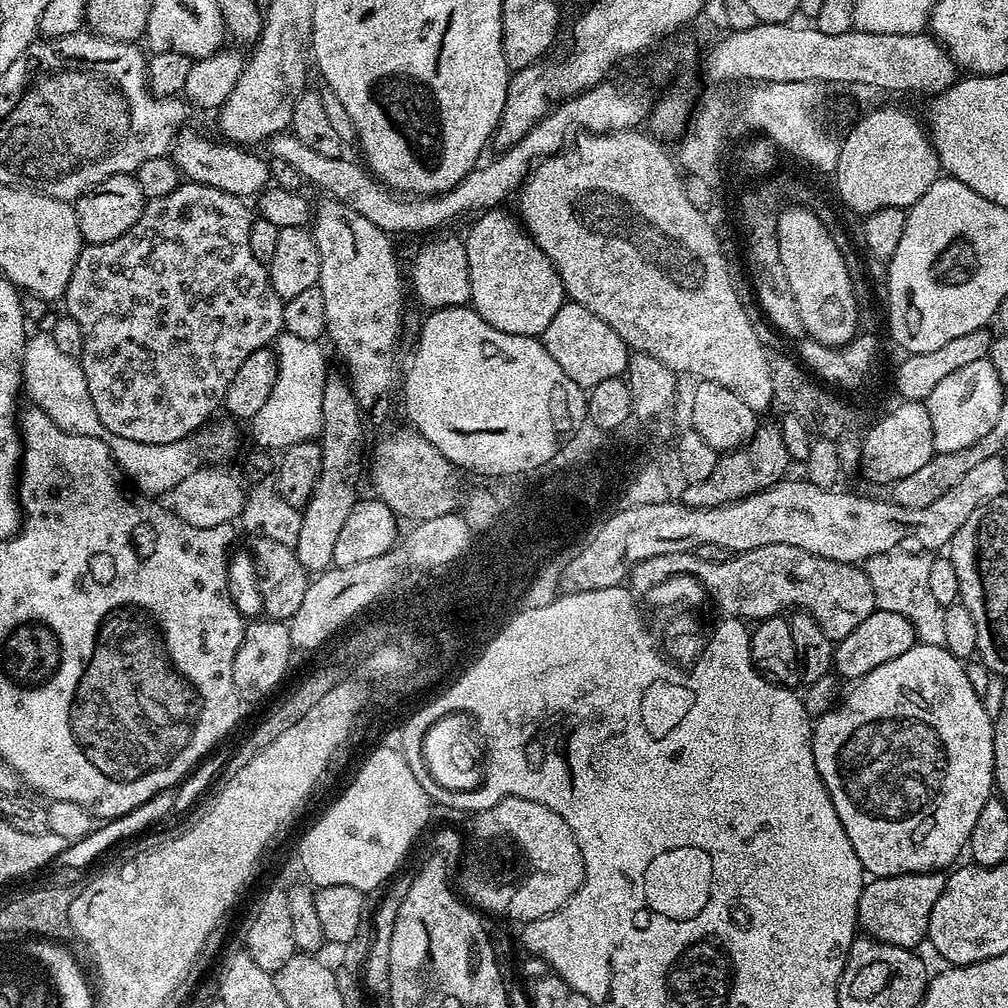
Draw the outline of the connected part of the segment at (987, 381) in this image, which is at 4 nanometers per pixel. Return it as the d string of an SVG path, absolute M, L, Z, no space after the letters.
M988 358L970 362L954 374L946 374L928 395L926 407L932 427L932 446L937 453L957 452L982 438L996 425L998 410L1002 410L1002 398L1006 385Z

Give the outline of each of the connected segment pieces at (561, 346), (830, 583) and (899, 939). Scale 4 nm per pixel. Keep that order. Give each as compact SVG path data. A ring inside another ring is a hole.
M565 302L558 314L550 318L550 326L546 326L542 343L550 358L562 366L566 378L585 390L591 390L608 377L621 377L628 371L630 349L622 337L609 324L602 322L598 314L575 302Z
M762 545L739 553L740 572L728 570L726 576L732 576L732 582L722 584L722 590L714 590L710 597L728 618L743 618L748 622L759 622L767 616L781 615L785 610L798 609L808 612L822 628L822 632L833 642L838 642L856 629L865 618L875 610L875 596L869 578L861 567L851 563L842 563L809 554L790 545Z
M943 871L907 872L901 876L878 876L864 885L856 919L869 937L881 944L893 944L899 948L915 949L928 934L930 910L944 889L946 876Z

